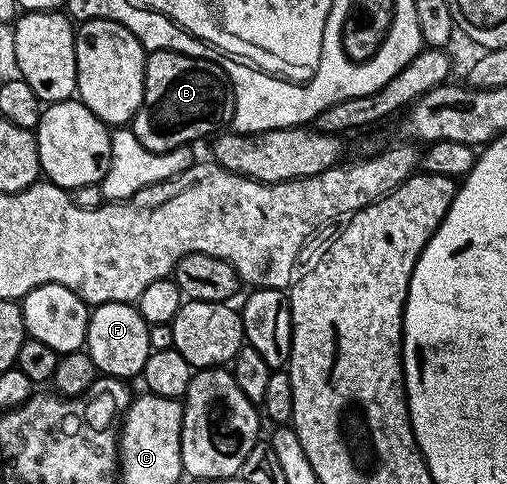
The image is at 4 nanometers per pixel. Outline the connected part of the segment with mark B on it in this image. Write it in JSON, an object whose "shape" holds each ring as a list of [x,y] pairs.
{"shape":[[[152,49],[146,54],[143,71],[143,101],[135,112],[129,128],[137,135],[140,143],[149,147],[149,151],[164,153],[182,145],[191,145],[206,133],[214,134],[220,128],[218,125],[222,121],[230,122],[234,116],[235,90],[231,88],[231,80],[221,76],[217,63],[168,49]]]}

